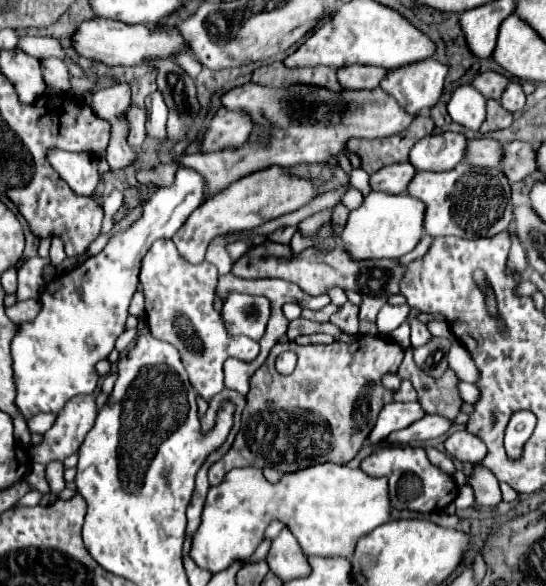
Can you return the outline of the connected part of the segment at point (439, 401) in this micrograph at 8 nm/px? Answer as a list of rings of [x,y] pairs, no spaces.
[[[408,348],[404,362],[398,370],[398,376],[412,380],[418,392],[418,402],[422,404],[426,414],[442,414],[452,420],[460,414],[460,406],[462,406],[462,398],[458,392],[460,380],[450,368],[446,370],[446,374],[442,374],[442,378],[430,378],[428,374],[422,374],[418,366],[414,366],[412,352]]]

